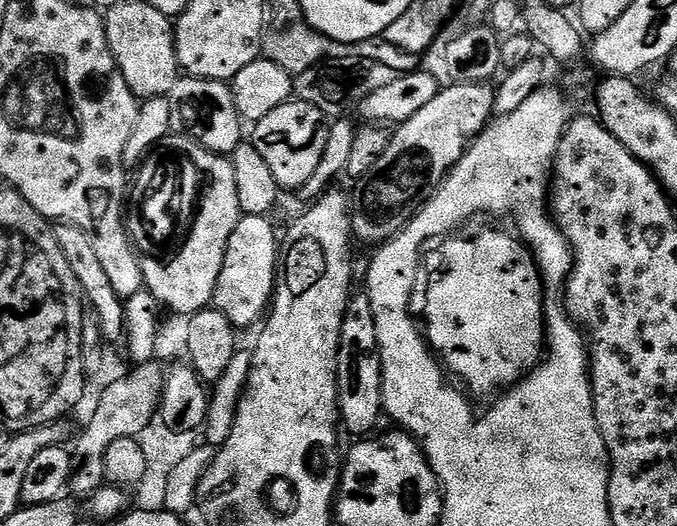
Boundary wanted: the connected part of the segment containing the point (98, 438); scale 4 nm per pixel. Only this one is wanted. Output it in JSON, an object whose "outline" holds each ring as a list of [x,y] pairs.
{"outline":[[[156,362],[137,363],[133,372],[128,372],[125,376],[116,376],[112,378],[110,386],[106,386],[102,399],[99,400],[98,410],[94,416],[83,425],[80,437],[76,440],[76,448],[71,449],[72,465],[70,466],[70,478],[68,479],[67,491],[73,497],[81,496],[87,498],[93,496],[99,488],[105,487],[104,471],[106,470],[106,450],[110,450],[110,445],[118,442],[118,438],[126,438],[127,436],[139,437],[140,432],[144,432],[151,426],[152,420],[157,419],[160,410],[160,399],[164,393],[164,377],[165,369],[161,369]]]}

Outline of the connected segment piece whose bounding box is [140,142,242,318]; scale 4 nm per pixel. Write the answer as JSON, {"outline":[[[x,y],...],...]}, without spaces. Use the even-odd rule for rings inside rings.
{"outline":[[[180,142],[180,156],[192,156],[192,160],[196,160],[196,168],[200,168],[200,172],[208,172],[204,212],[200,212],[200,220],[196,220],[196,228],[192,228],[192,236],[188,236],[188,248],[141,255],[140,269],[144,275],[144,288],[157,303],[172,312],[181,312],[181,317],[187,318],[213,303],[226,246],[242,213],[238,206],[238,186],[234,183],[234,166],[227,155],[206,150],[195,142]]]}

